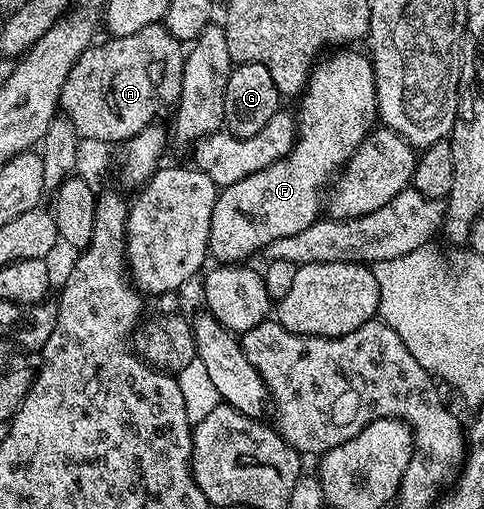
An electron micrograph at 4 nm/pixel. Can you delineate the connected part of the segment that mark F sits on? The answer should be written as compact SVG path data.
M337 50L329 54L334 56L326 55L310 72L305 90L299 97L301 105L298 106L297 112L295 111L297 139L293 141L292 150L283 158L271 162L263 170L247 174L247 178L239 178L239 182L218 191L215 210L211 210L209 234L209 256L217 259L214 261L218 265L240 265L248 261L245 260L248 256L253 256L256 252L258 255L271 242L287 238L290 234L299 234L299 230L307 230L307 226L314 224L322 215L323 193L327 185L334 179L335 174L340 173L345 167L345 163L353 157L357 147L363 143L379 120L377 83L372 59L364 51L349 51L353 50Z

